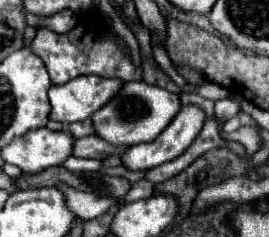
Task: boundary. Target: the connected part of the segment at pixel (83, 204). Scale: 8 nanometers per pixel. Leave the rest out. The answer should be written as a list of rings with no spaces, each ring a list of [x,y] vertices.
[[[59,183],[57,189],[61,189],[61,193],[65,195],[67,209],[73,211],[77,217],[81,217],[85,221],[103,215],[109,207],[115,205],[115,201],[109,199],[109,197],[99,197],[99,195],[93,195],[93,193],[77,191],[77,189],[73,189],[65,183]]]

